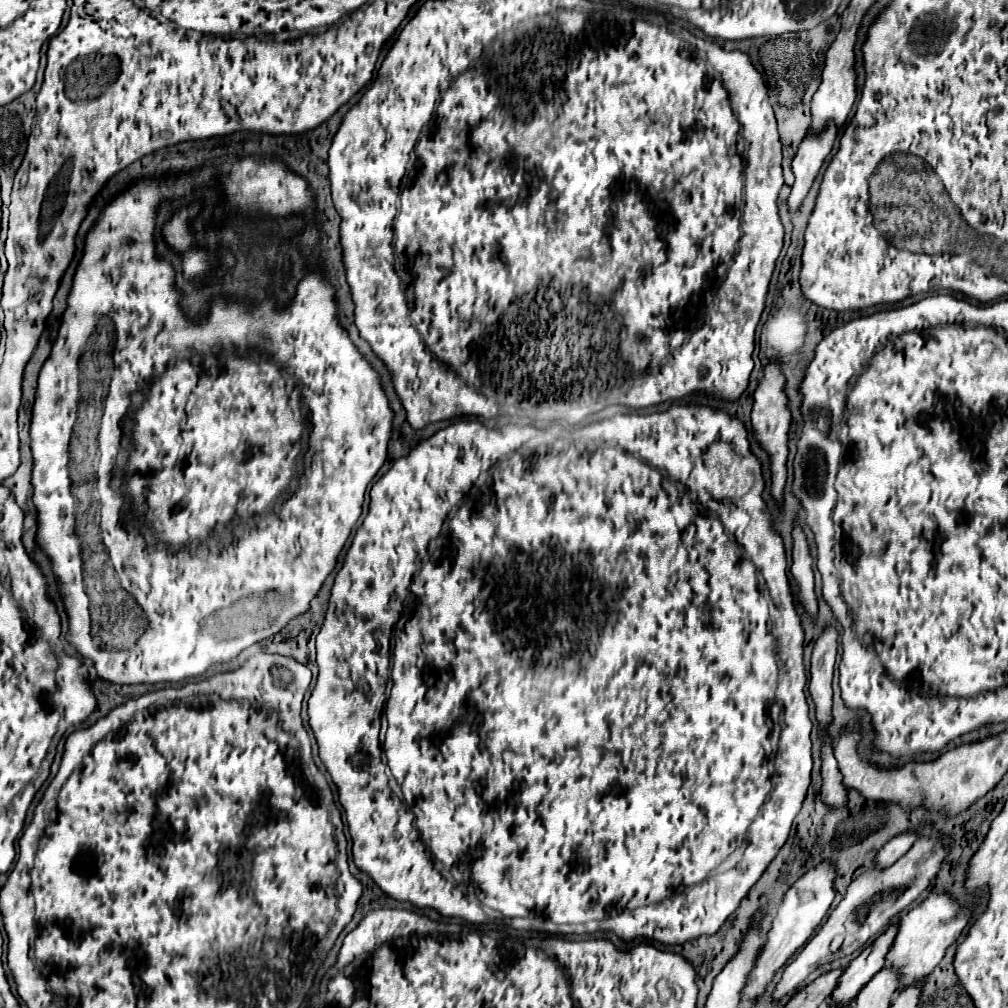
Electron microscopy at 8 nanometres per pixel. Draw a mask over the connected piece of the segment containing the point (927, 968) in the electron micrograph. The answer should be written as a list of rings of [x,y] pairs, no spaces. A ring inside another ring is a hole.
[[[946,892],[930,894],[922,904],[902,914],[892,950],[888,950],[886,954],[886,966],[904,966],[904,986],[900,990],[906,990],[908,986],[912,986],[912,982],[924,980],[936,968],[946,948],[954,944],[960,932],[966,928],[968,918],[970,912],[960,910]]]

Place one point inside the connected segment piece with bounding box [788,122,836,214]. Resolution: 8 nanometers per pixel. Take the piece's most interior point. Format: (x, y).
(815, 147)

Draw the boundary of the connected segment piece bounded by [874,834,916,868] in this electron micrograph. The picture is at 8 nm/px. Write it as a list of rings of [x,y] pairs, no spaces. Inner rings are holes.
[[[900,834],[896,838],[892,838],[874,858],[874,868],[888,868],[892,866],[902,854],[908,852],[908,848],[916,842],[914,834]]]

